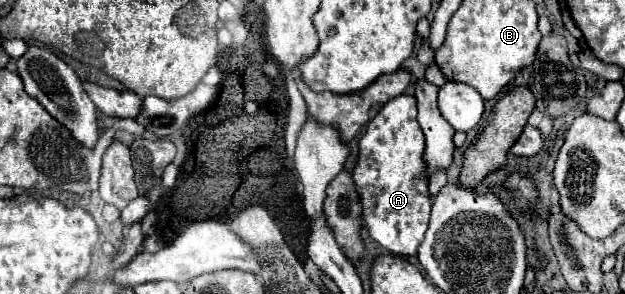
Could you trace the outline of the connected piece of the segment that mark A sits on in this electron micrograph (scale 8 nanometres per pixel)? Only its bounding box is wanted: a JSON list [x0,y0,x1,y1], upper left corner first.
[354,94,430,256]

